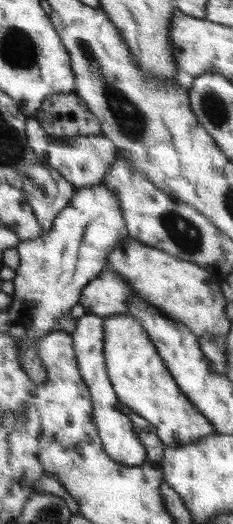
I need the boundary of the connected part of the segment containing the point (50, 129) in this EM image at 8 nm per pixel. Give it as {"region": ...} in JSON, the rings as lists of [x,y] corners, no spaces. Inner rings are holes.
{"region":[[[76,92],[50,95],[34,118],[49,135],[70,137],[101,134],[101,122]]]}

